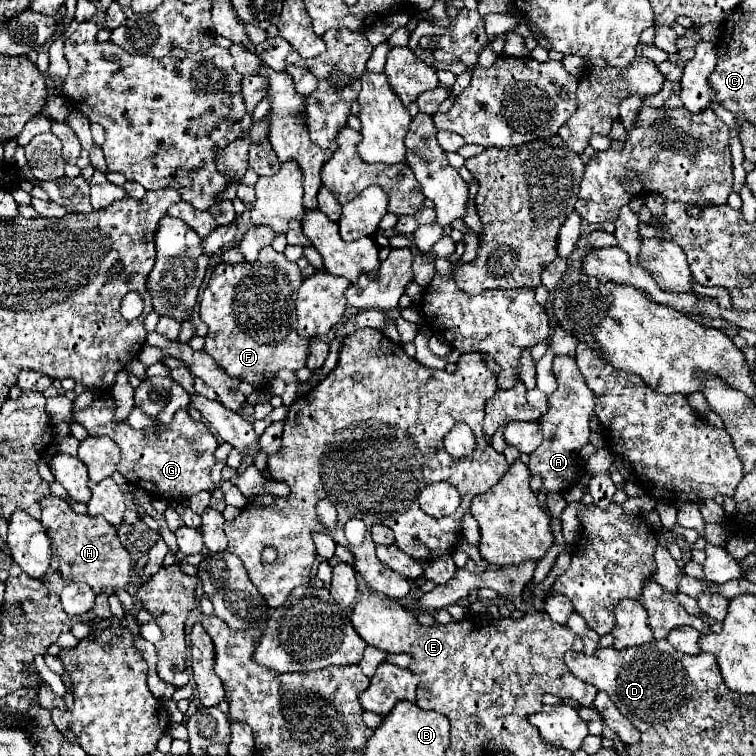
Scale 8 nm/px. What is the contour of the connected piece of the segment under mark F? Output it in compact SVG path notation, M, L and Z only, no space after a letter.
M266 246L254 264L250 262L218 264L208 280L208 286L200 302L200 318L210 330L206 336L204 350L230 376L242 378L244 382L252 382L258 388L266 388L270 380L276 378L276 372L282 368L298 370L306 366L310 340L300 338L296 332L296 294L300 284L302 284L300 268L294 262L290 262L284 254L278 254L272 246Z

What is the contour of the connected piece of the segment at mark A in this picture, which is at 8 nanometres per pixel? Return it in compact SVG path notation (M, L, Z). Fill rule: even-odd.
M556 356L552 372L558 382L558 390L548 398L548 412L538 420L544 434L544 442L534 454L530 454L530 464L528 464L530 474L542 478L542 488L540 488L542 494L568 490L576 484L578 476L582 476L584 464L580 458L580 450L584 444L588 444L590 438L588 422L594 408L594 392L586 386L584 376L578 372L574 358Z

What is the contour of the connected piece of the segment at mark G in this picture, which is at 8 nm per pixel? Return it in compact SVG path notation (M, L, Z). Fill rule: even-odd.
M100 396L88 408L74 410L72 420L82 424L88 430L88 434L110 436L120 446L122 458L118 462L118 472L128 482L136 486L150 484L156 494L162 494L168 500L188 500L202 490L214 492L218 488L218 484L212 484L212 478L210 478L212 466L216 464L214 452L218 448L218 442L204 422L192 420L188 410L178 410L172 422L164 426L134 430L128 426L126 420L116 422L114 410L116 410L116 404L112 396Z

